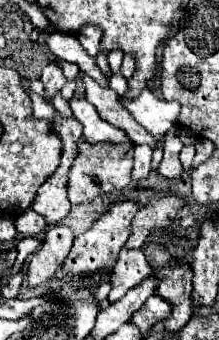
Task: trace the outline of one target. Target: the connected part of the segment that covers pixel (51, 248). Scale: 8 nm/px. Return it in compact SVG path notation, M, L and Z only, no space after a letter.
M52 225L46 229L40 249L30 257L28 263L28 283L32 287L46 283L58 273L72 249L72 239L74 233L66 225Z

